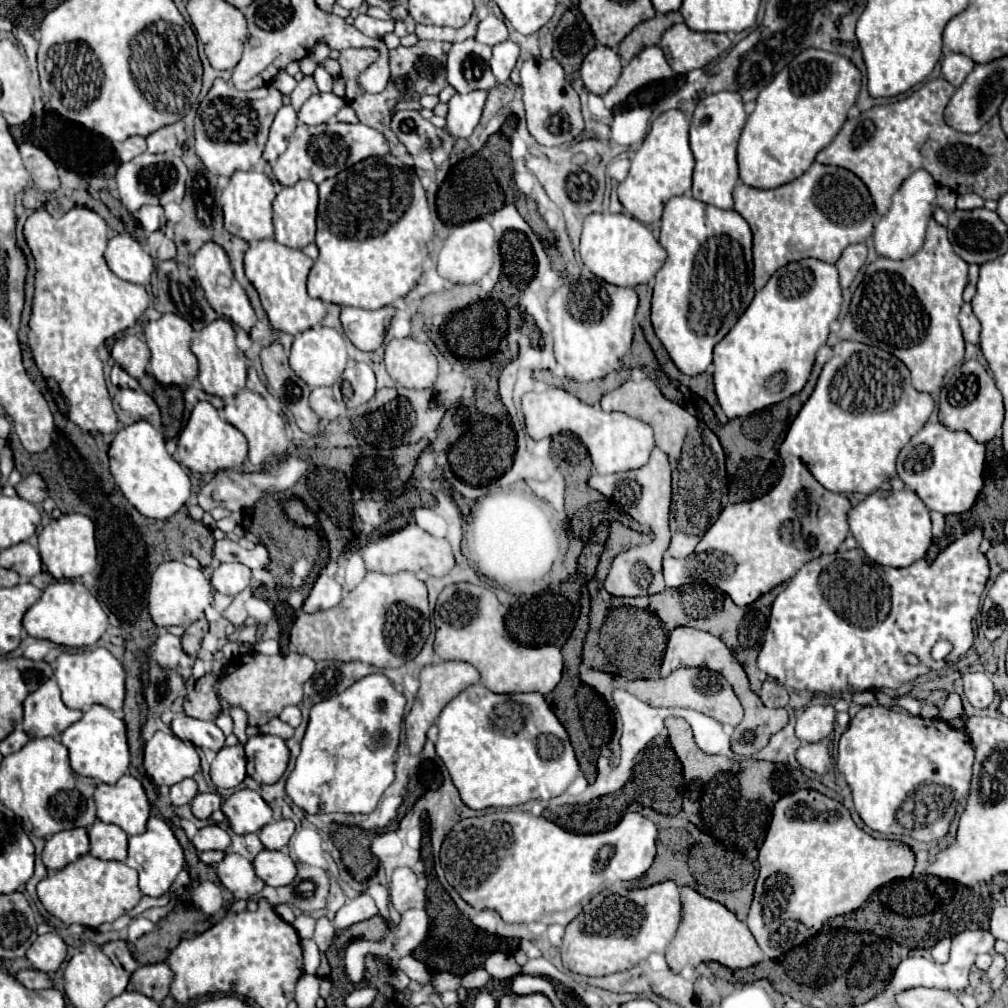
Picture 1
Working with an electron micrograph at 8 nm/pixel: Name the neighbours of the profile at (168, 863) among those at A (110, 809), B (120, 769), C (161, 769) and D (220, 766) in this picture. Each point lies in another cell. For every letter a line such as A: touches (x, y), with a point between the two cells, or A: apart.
A: touches (145, 828)
B: apart
C: apart
D: apart

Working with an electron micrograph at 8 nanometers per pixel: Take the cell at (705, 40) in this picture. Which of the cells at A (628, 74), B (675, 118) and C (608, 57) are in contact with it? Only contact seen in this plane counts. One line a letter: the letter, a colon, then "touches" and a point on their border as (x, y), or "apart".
A: touches (666, 59)
B: apart
C: apart

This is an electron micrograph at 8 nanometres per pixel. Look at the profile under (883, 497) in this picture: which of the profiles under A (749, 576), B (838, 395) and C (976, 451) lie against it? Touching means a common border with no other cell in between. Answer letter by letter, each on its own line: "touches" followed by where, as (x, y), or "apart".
A: touches (847, 522)
B: touches (873, 491)
C: touches (917, 495)

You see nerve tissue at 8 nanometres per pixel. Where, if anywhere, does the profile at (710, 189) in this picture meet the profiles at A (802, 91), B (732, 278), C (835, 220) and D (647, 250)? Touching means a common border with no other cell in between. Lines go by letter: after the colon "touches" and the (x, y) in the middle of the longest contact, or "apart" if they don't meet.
A: touches (736, 149)
B: touches (708, 203)
C: touches (732, 194)
D: apart

